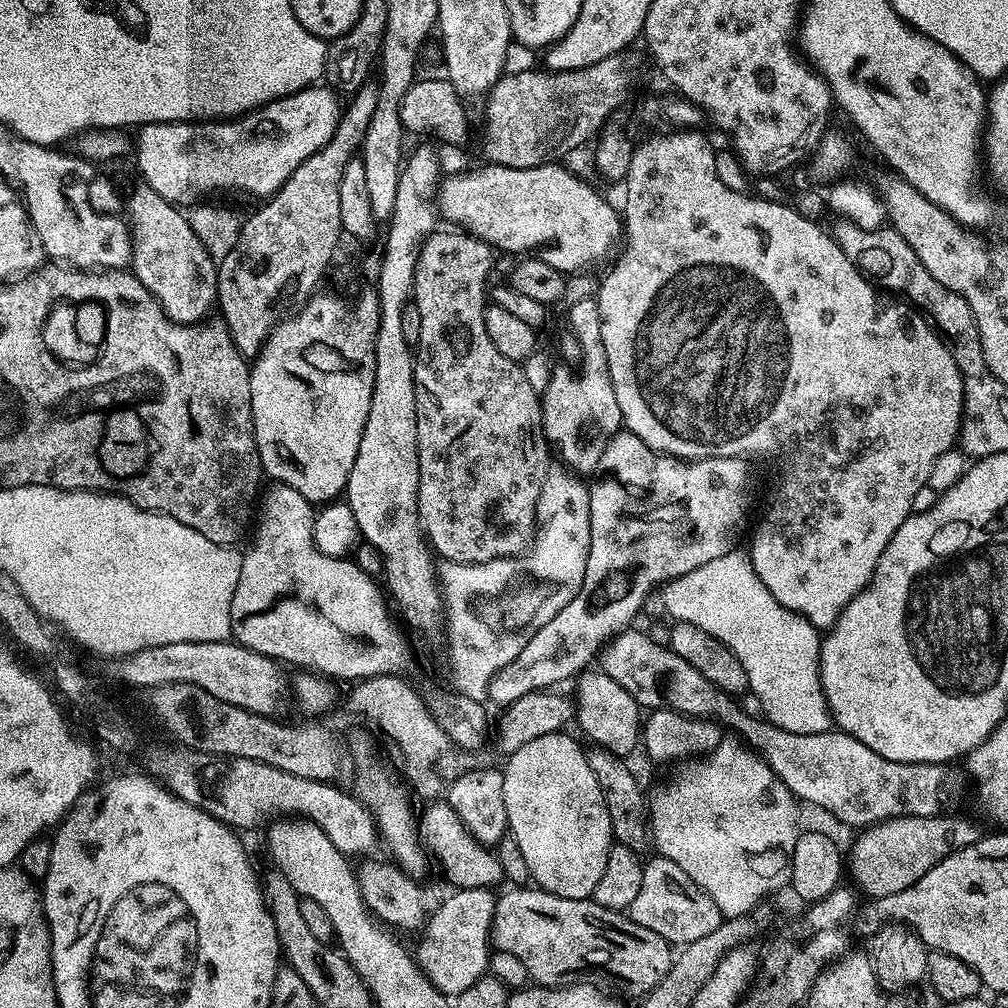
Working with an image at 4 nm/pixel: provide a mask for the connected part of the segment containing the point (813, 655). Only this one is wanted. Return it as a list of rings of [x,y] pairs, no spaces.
[[[733,550],[722,554],[722,558],[713,558],[706,566],[698,566],[698,570],[690,570],[690,574],[675,576],[663,585],[664,608],[673,617],[673,621],[698,626],[698,630],[706,630],[718,642],[725,644],[742,662],[742,670],[746,670],[746,678],[751,695],[756,695],[760,703],[763,719],[775,728],[790,730],[790,734],[818,734],[827,732],[833,727],[832,713],[824,698],[820,685],[820,641],[821,633],[807,618],[794,610],[782,606],[770,590],[758,578],[752,569],[752,558],[747,551]]]

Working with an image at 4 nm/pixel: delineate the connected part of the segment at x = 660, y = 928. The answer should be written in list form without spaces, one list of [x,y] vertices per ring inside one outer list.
[[[659,854],[653,855],[653,857],[653,860],[650,858],[644,860],[642,886],[638,890],[638,895],[634,897],[634,902],[630,902],[626,915],[634,922],[638,922],[638,926],[646,926],[646,930],[654,930],[654,934],[666,938],[668,943],[673,946],[698,942],[698,938],[706,938],[706,934],[718,930],[722,917],[714,898],[710,898],[710,894],[706,894],[706,890],[697,886],[690,878],[690,874],[686,874],[686,870],[682,870],[682,866],[674,866],[674,862],[670,862],[670,858]]]

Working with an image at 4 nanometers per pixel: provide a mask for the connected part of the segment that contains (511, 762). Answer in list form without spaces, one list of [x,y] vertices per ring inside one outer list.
[[[561,730],[543,734],[507,757],[508,765],[502,768],[502,798],[506,798],[508,832],[522,850],[531,883],[550,894],[558,894],[558,898],[586,900],[602,879],[602,870],[606,870],[606,858],[614,841],[604,792],[590,770],[587,751],[583,747],[580,749],[579,742],[566,733]]]

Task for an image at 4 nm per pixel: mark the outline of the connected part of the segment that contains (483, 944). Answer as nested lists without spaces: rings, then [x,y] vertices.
[[[461,888],[459,890],[453,891],[453,896],[448,896],[440,905],[436,908],[436,913],[429,915],[427,917],[426,923],[423,925],[422,933],[424,932],[424,937],[420,940],[420,945],[417,946],[416,952],[414,948],[414,959],[419,965],[421,972],[424,973],[424,977],[438,989],[438,991],[444,993],[445,996],[449,998],[455,998],[462,994],[464,990],[469,990],[470,986],[474,986],[480,978],[482,978],[488,972],[488,957],[490,955],[490,933],[492,932],[492,916],[496,913],[496,896],[494,895],[493,889],[468,889]]]

